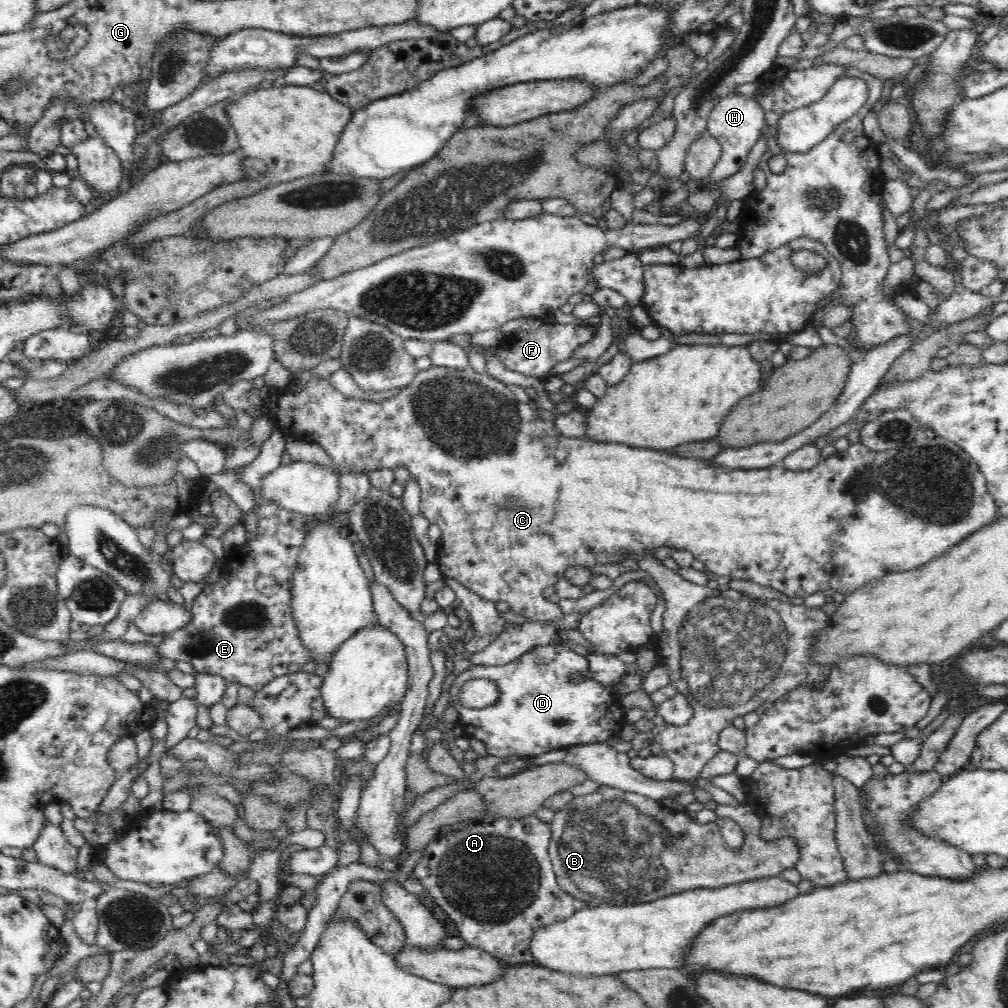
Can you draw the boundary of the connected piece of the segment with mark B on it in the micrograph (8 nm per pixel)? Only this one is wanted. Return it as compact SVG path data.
M590 778L569 790L575 798L567 806L558 812L542 807L534 815L551 825L549 857L553 862L557 884L564 892L583 899L590 907L602 904L628 906L631 903L652 902L685 890L717 889L749 880L777 877L783 870L794 868L800 858L797 840L789 836L772 841L763 839L756 814L746 804L723 806L718 810L719 816L732 818L744 831L745 839L738 851L726 845L720 826L714 821L696 823L694 819L688 820L685 811L662 808L658 801L646 796L599 785Z

